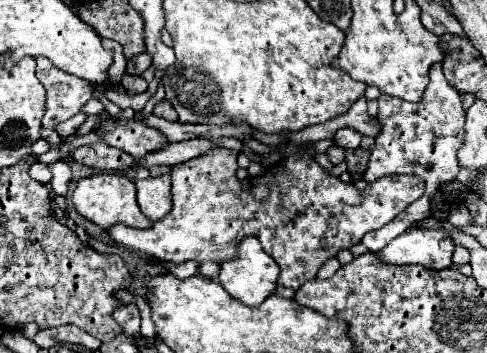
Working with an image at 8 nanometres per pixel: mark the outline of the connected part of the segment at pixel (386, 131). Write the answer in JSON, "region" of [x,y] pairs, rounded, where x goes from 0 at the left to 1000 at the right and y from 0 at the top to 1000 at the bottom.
{"region":[[[893,181],[881,204],[881,238],[869,261],[869,278],[860,289],[832,289],[815,278],[799,278],[795,266],[782,266],[774,278],[778,289],[778,351],[782,374],[770,391],[770,419],[762,425],[762,453],[754,482],[745,487],[745,504],[754,521],[786,504],[791,493],[856,493],[873,510],[873,550],[852,567],[832,601],[811,612],[811,623],[795,629],[786,646],[770,657],[754,657],[745,669],[745,697],[762,714],[791,703],[811,669],[819,669],[828,652],[844,646],[848,629],[881,618],[885,601],[885,567],[906,538],[910,521],[922,521],[938,504],[947,465],[938,453],[938,431],[951,414],[955,397],[955,317],[947,266],[918,238],[910,215],[910,181]]]}

